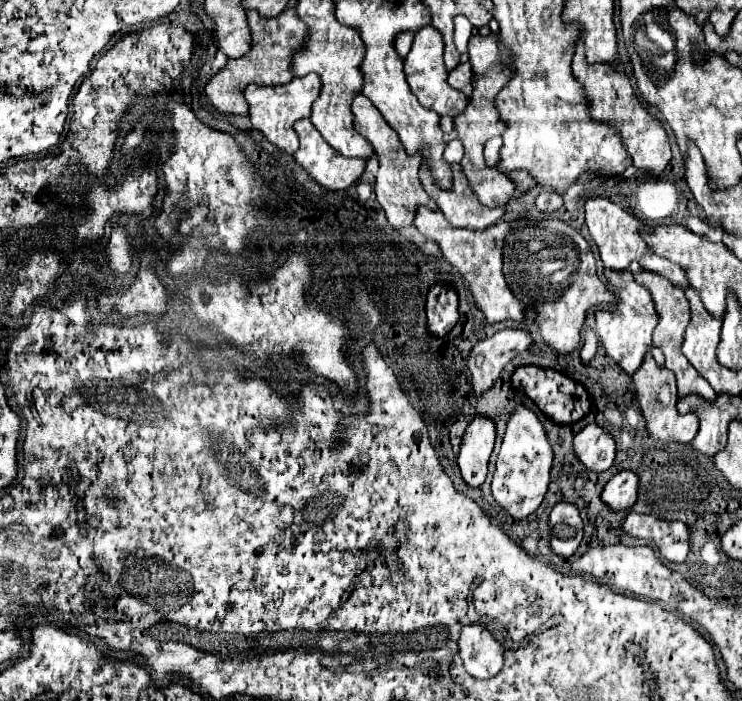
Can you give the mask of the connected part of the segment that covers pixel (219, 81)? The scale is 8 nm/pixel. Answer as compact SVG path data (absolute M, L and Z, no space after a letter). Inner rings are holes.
M287 9L277 17L259 17L255 11L247 11L247 25L251 29L251 49L239 59L229 59L227 65L209 79L205 93L211 105L219 113L231 113L231 115L247 115L247 101L243 97L243 89L249 83L255 85L283 85L293 79L293 73L289 71L291 53L301 45L305 39L305 23L299 21L295 9Z

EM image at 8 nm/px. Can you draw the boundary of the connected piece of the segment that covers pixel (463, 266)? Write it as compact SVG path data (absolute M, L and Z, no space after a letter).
M427 207L417 209L415 227L427 237L437 241L441 247L443 257L461 273L465 283L469 285L473 293L473 301L477 309L485 315L487 323L499 323L499 321L523 321L525 319L525 305L515 299L515 295L509 291L507 281L503 277L503 247L505 247L505 235L511 231L511 225L501 221L491 225L485 231L469 231L469 229L457 229L445 221L445 217L439 211L429 211Z

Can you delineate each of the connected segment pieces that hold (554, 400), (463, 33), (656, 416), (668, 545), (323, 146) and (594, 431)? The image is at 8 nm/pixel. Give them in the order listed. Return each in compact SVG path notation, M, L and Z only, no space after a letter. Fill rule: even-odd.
M535 365L519 367L513 373L513 389L525 393L543 411L543 415L551 417L551 421L557 425L577 423L591 409L591 397L585 391L585 387L581 383L569 379L567 375L555 371L555 369L545 369L545 367L535 367Z
M464 15L455 17L454 25L453 41L456 49L460 54L466 53L473 26Z
M647 355L641 369L637 369L637 373L633 373L631 379L635 385L635 397L637 397L639 409L643 413L649 437L659 439L663 443L691 443L699 431L699 419L693 413L689 413L689 415L677 413L677 409L675 409L675 405L677 405L675 375L669 369L659 369L655 365L655 359L651 355Z
M629 511L621 523L621 529L633 537L653 541L659 553L667 561L683 563L689 553L689 529L681 521L667 523L651 515L639 515Z
M301 119L295 123L295 131L299 135L299 141L301 141L301 147L297 149L297 153L293 155L295 161L325 189L331 189L331 191L339 191L339 189L347 189L351 187L363 173L365 169L365 161L361 159L345 159L341 157L323 137L321 133L313 127L313 123L309 119Z
M587 425L573 437L577 459L591 471L607 471L615 459L615 441L599 425Z

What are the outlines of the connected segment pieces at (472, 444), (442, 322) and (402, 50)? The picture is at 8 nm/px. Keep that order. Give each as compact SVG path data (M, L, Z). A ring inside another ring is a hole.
M475 415L469 423L461 451L457 457L457 465L461 469L461 477L469 487L481 487L487 477L487 463L495 443L495 425L485 415Z
M443 283L433 285L427 293L427 305L425 305L427 331L435 337L445 337L459 319L457 305L459 305L457 293L451 287Z
M397 33L395 37L395 49L401 57L405 57L411 49L411 43L413 43L413 33Z

